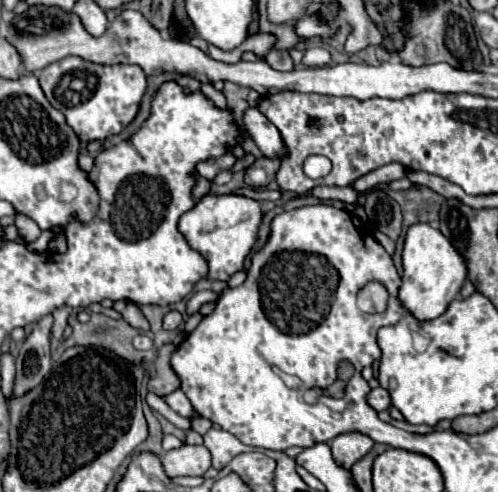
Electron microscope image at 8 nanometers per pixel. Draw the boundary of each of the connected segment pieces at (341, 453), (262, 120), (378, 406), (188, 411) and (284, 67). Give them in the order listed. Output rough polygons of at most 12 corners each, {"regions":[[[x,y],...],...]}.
{"regions":[[[358,431],[336,435],[328,445],[334,461],[350,469],[374,441]],[[256,107],[242,113],[242,127],[262,155],[286,153],[278,129]],[[382,387],[368,393],[368,405],[384,411],[390,405],[390,395]],[[178,389],[164,401],[182,417],[194,417],[188,397]],[[270,51],[266,63],[276,71],[290,71],[288,51]]]}

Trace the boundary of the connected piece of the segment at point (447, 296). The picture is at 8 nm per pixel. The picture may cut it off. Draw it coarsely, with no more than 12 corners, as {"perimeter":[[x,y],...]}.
{"perimeter":[[428,223],[408,229],[400,301],[416,319],[446,311],[464,255]]}

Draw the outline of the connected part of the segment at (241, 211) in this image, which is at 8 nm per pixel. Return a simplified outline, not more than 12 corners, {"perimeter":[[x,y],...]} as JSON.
{"perimeter":[[204,195],[178,231],[210,281],[244,267],[262,221],[244,195]]}

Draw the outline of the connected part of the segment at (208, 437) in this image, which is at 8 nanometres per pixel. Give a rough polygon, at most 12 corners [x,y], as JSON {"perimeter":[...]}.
{"perimeter":[[212,427],[204,445],[212,467],[226,467],[236,455],[254,451],[236,435]]}

